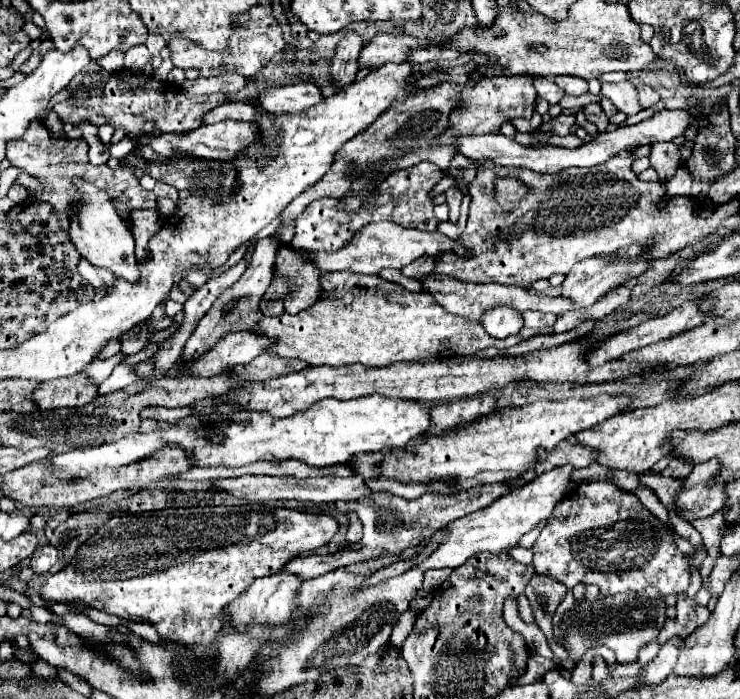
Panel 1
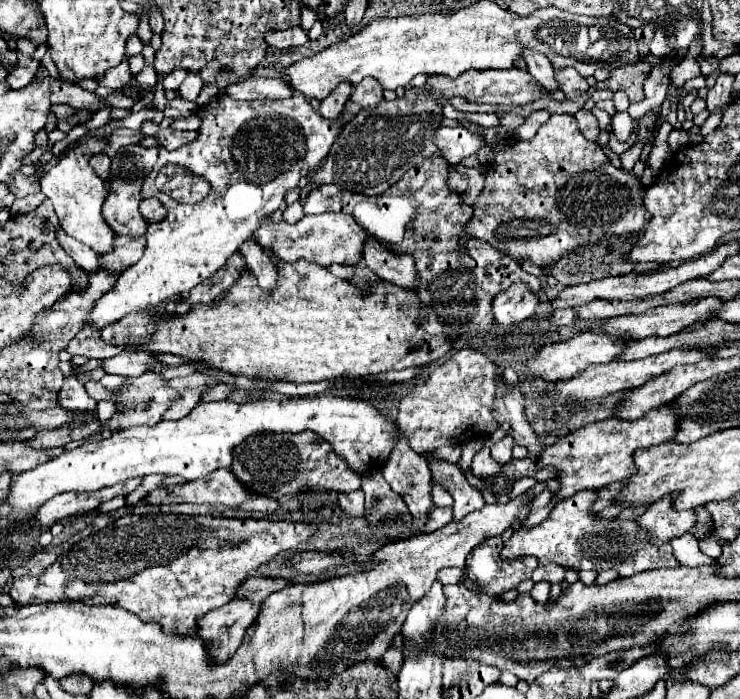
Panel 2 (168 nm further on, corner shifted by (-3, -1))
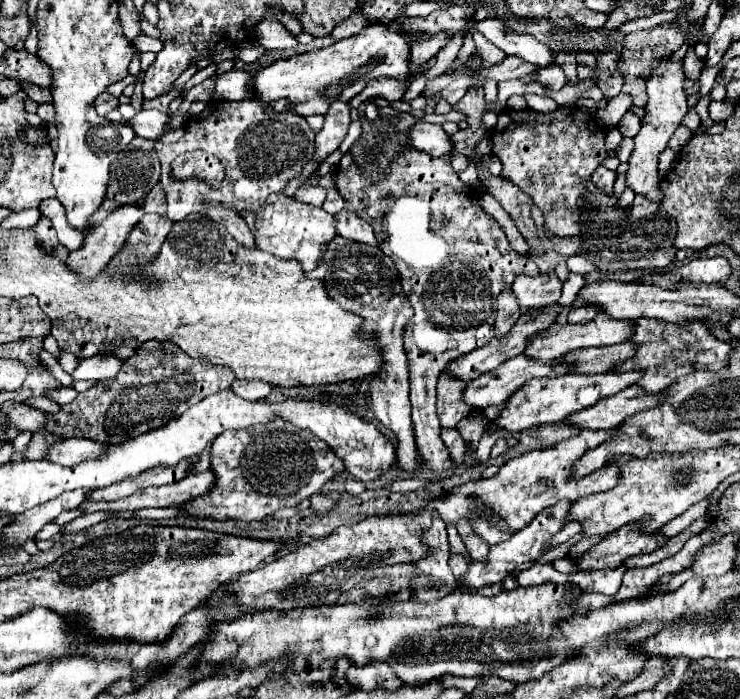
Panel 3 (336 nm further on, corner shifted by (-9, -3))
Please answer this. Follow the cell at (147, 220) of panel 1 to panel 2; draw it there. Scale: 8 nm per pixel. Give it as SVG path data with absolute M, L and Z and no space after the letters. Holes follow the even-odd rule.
M129 144L117 152L117 156L111 160L111 182L109 182L109 196L107 202L103 204L103 216L107 224L115 230L119 236L129 236L129 238L139 238L145 234L149 222L141 216L139 212L139 190L143 178L149 174L149 170L157 162L157 150L153 148L143 148L137 144Z

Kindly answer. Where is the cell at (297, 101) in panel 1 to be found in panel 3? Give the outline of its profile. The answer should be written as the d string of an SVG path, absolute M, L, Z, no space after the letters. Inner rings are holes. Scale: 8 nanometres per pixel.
M231 70L225 74L217 74L213 98L217 102L221 102L221 100L227 100L227 102L247 100L251 96L247 92L249 90L247 84L249 84L249 72L243 72L243 70Z

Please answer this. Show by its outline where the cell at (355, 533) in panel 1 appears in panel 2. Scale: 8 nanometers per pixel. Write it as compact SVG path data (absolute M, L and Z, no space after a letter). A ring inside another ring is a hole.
M357 490L357 492L351 492L351 494L341 494L339 506L349 516L361 516L363 514L363 492Z

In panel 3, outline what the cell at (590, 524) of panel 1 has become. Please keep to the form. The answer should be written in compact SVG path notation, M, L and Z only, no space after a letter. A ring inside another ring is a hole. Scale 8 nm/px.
M567 500L557 502L553 508L547 508L545 512L539 512L539 514L533 518L533 522L529 522L521 532L515 532L509 540L491 546L485 560L473 560L473 562L471 562L471 566L469 566L467 574L465 574L463 584L481 584L481 586L487 586L487 584L503 582L505 576L507 576L515 566L519 566L519 564L523 564L523 562L537 560L537 558L541 556L543 546L547 544L547 540L563 528L563 518L567 516L569 506L571 506L571 502L567 502Z

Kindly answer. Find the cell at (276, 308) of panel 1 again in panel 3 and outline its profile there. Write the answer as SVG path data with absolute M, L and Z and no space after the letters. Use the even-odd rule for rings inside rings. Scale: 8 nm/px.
M207 204L207 216L213 218L215 222L219 222L221 226L227 228L227 232L243 246L247 248L255 248L255 240L253 240L253 234L249 232L245 220L241 216L237 216L235 212L229 212L227 208L221 208L221 206L211 206Z

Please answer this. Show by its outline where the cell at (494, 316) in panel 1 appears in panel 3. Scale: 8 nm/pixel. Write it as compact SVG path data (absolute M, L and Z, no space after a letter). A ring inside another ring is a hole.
M539 272L537 276L517 276L511 288L519 302L521 314L525 314L529 310L557 302L561 298L563 282L557 278L555 272L551 274Z

